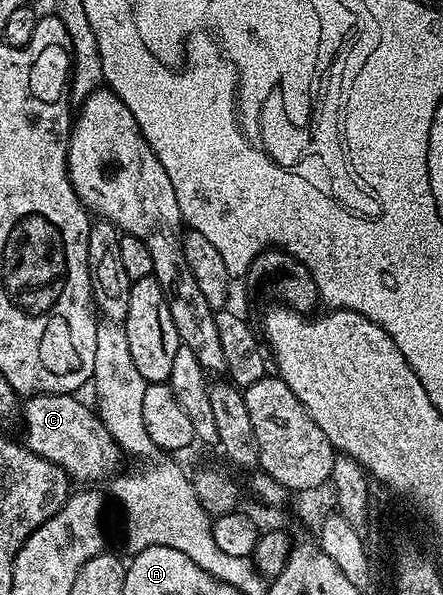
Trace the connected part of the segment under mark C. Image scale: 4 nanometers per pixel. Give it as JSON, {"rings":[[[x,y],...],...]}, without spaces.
{"rings":[[[36,394],[26,397],[23,408],[23,432],[27,435],[25,446],[31,452],[43,456],[49,462],[61,466],[72,481],[79,480],[103,480],[114,477],[120,471],[119,456],[121,449],[111,436],[111,431],[103,425],[94,411],[91,412],[79,401],[80,397],[75,394],[65,396],[49,396],[46,394]]]}

